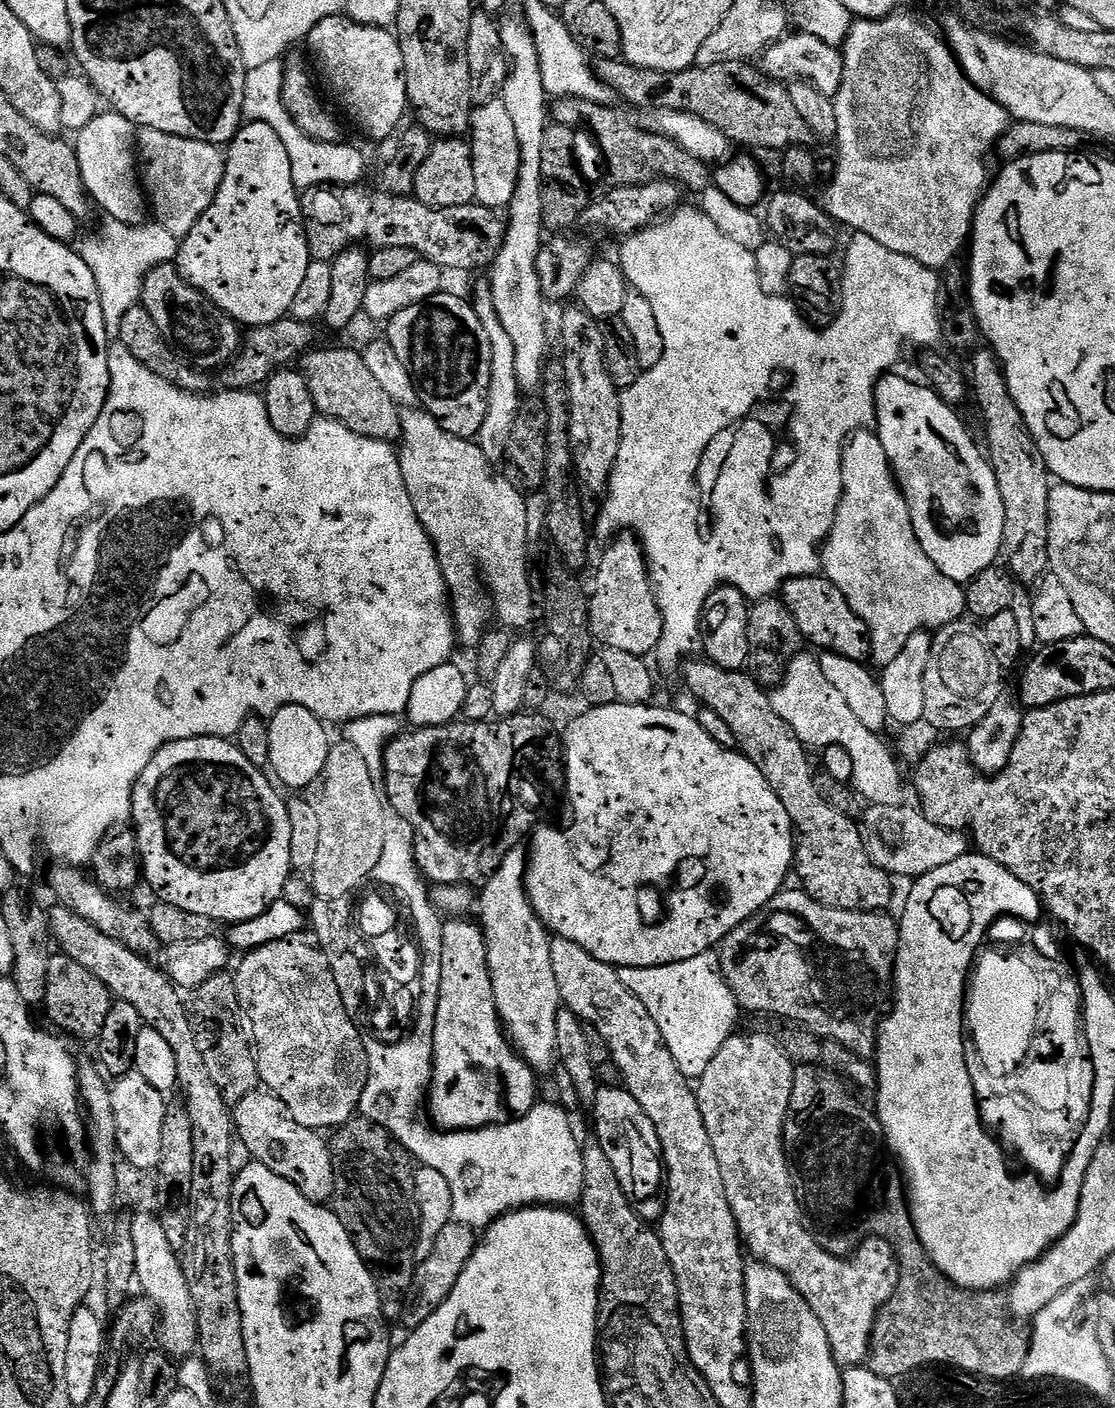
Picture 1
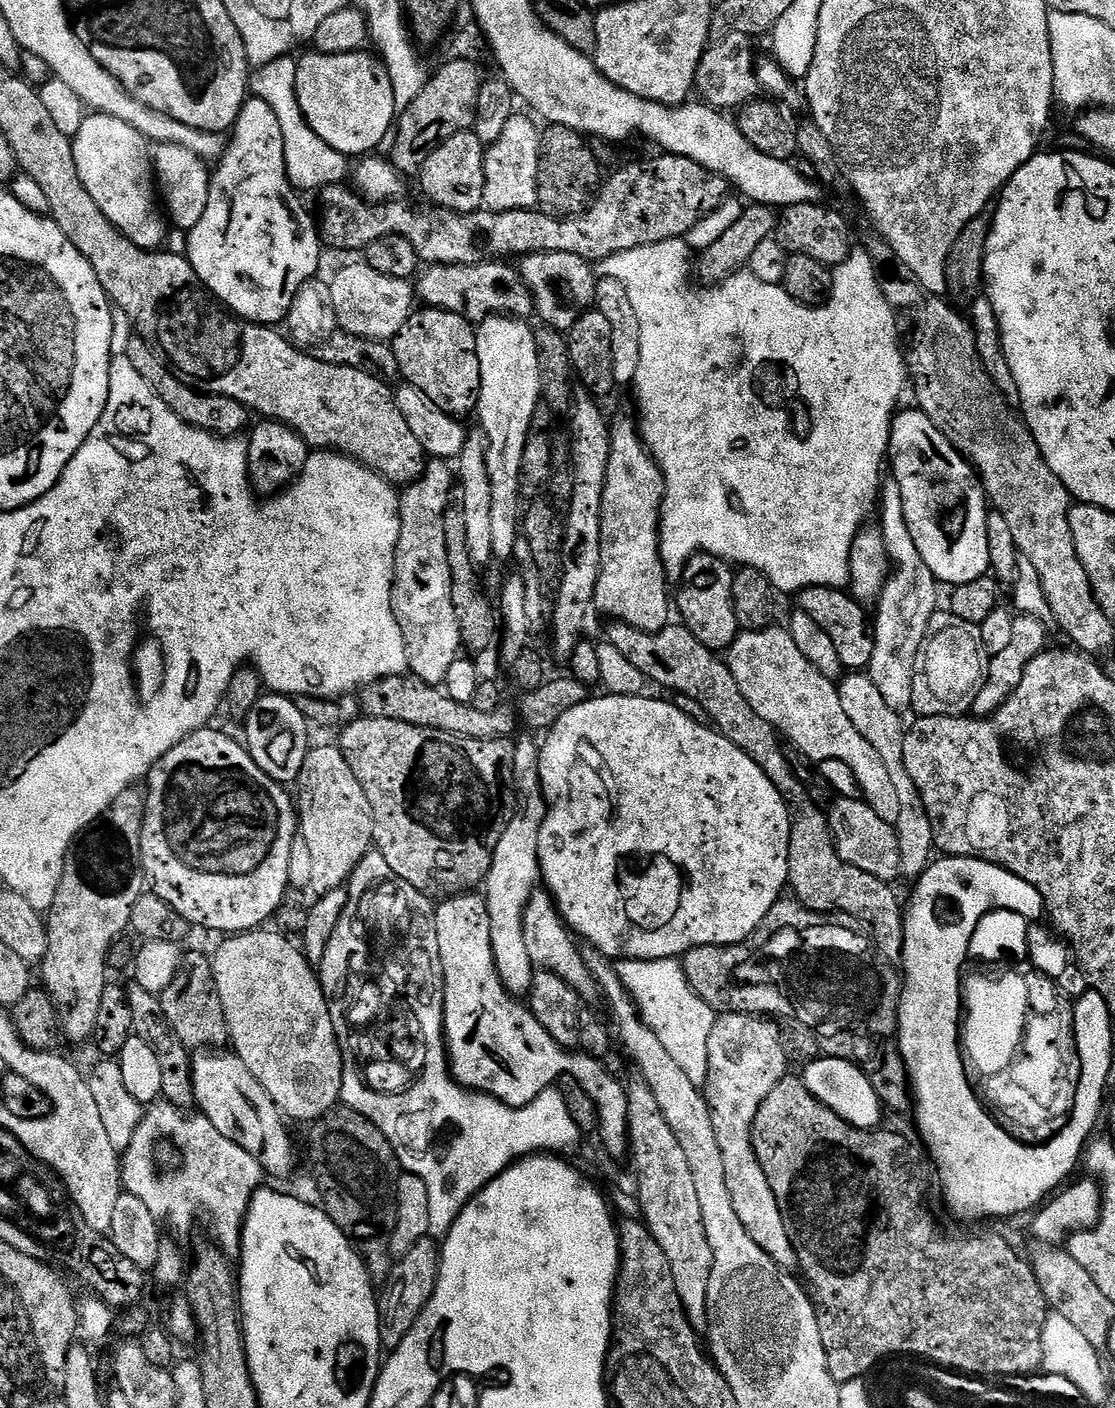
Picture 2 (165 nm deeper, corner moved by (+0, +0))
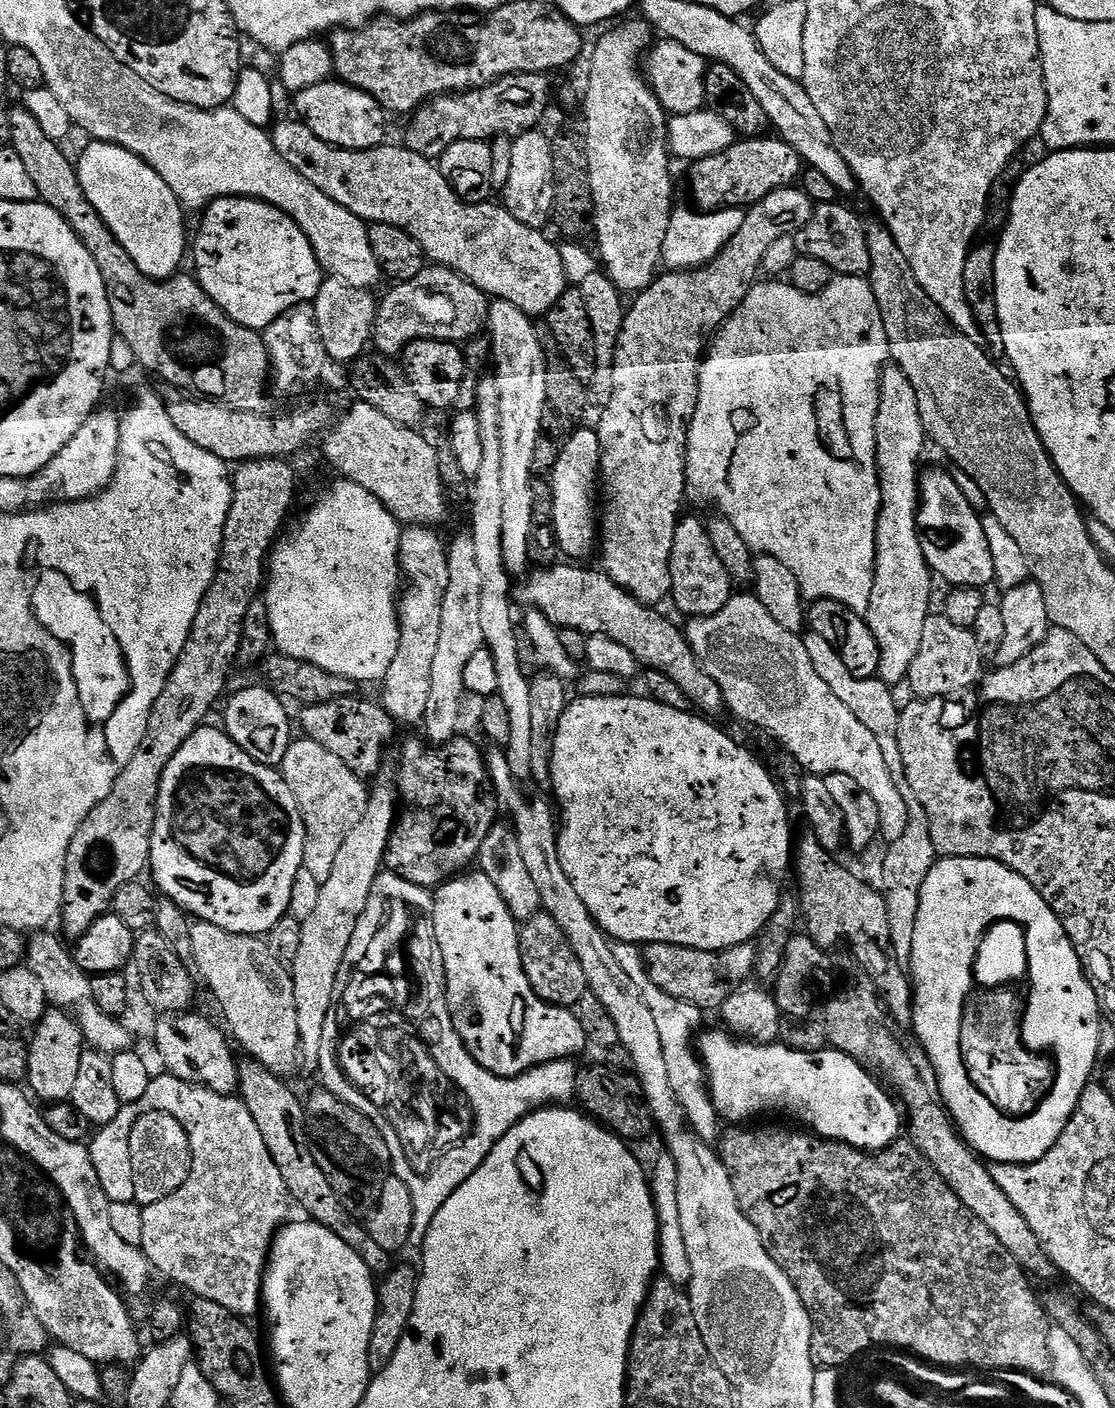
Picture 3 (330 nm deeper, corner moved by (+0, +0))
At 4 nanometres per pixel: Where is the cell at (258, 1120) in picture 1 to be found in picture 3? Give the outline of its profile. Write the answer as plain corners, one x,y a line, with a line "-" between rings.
191,1011
169,1012
157,1019
160,1021
156,1024
156,1048
168,1067
165,1069
186,1082
203,1084
223,1096
235,1093
240,1083
238,1056
232,1053
233,1045
225,1029
215,1028
204,1016
192,1015

